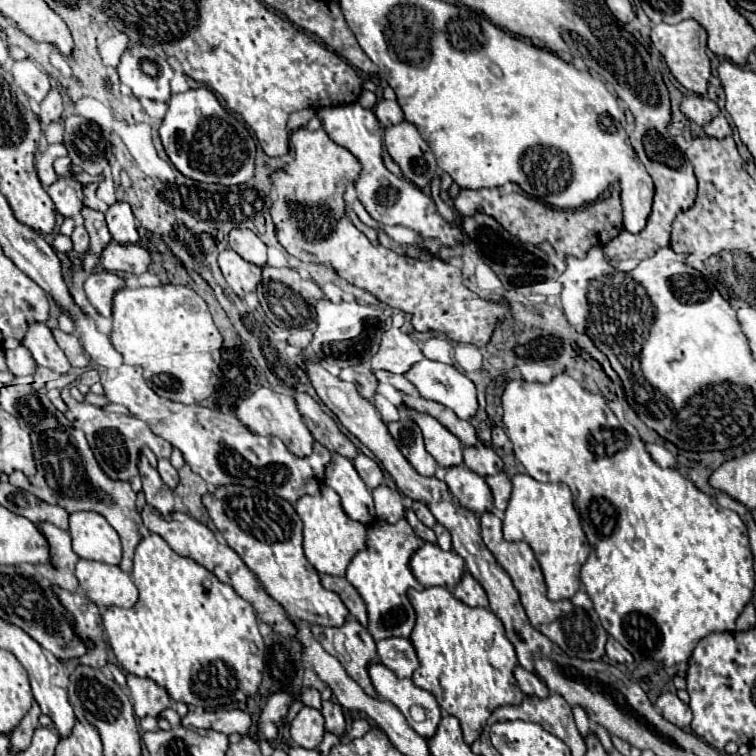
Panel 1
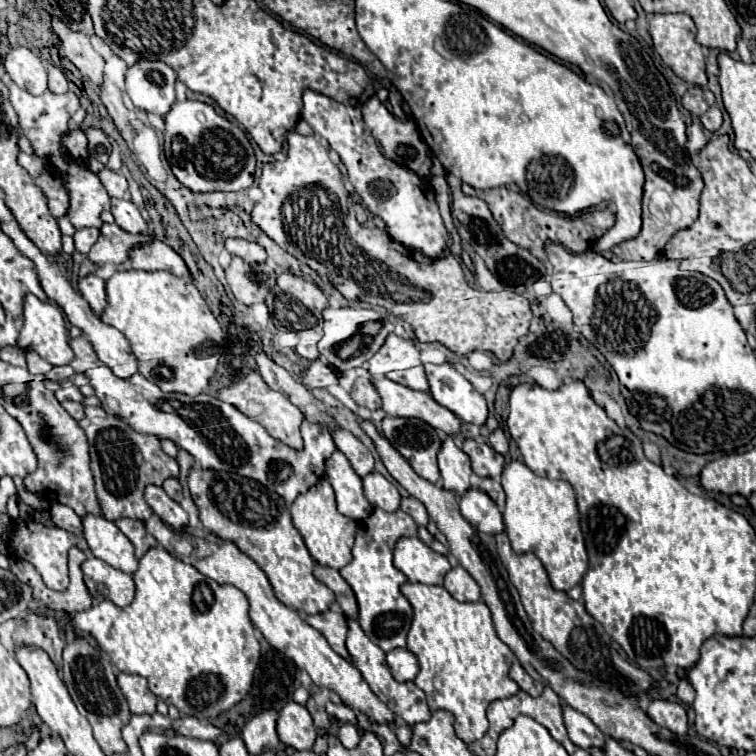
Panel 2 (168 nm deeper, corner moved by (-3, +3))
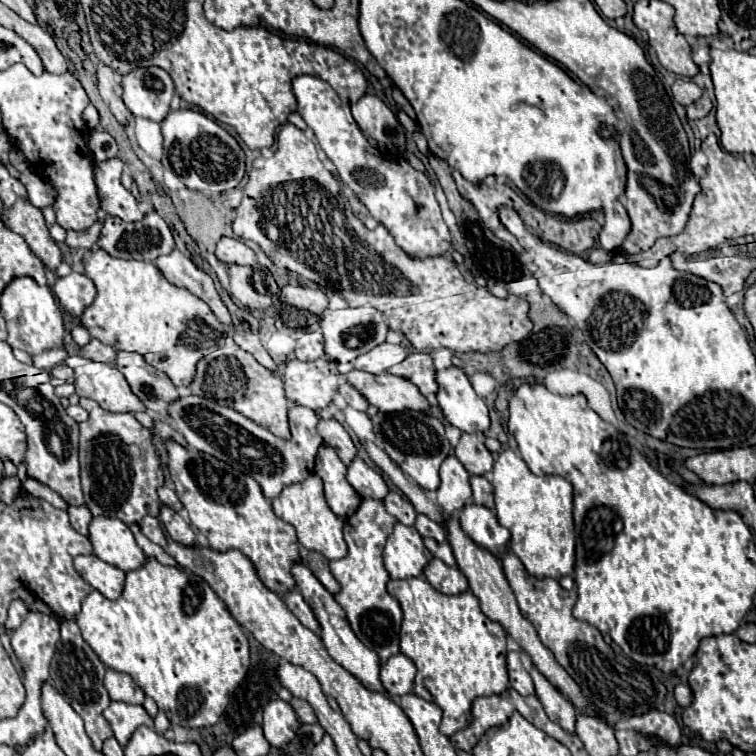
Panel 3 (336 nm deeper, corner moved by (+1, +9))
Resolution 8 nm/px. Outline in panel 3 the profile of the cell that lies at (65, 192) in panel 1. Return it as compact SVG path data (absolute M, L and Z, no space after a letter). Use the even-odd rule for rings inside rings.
M24 170L20 174L20 180L24 182L24 186L28 190L28 198L36 208L42 210L42 208L48 208L54 204L54 200L56 200L54 186L48 180L44 180L42 176L38 176L34 170Z

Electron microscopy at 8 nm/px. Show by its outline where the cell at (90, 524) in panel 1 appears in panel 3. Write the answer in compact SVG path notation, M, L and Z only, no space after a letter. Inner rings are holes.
M106 516L92 518L88 538L94 546L94 554L100 560L118 566L124 572L138 570L146 562L144 552L134 540L134 534L122 520Z

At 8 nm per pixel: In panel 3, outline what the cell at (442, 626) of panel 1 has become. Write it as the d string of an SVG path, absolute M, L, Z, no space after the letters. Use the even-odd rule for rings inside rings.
M406 578L406 580L390 580L388 592L400 602L404 620L400 632L400 652L406 654L418 668L414 680L414 692L434 702L442 708L444 718L440 724L440 732L444 736L452 736L458 730L464 730L472 722L472 702L480 696L502 694L508 690L508 672L506 672L506 634L500 624L488 620L480 610L480 600L470 592L462 592L456 596L446 596L430 586L428 580L422 578Z

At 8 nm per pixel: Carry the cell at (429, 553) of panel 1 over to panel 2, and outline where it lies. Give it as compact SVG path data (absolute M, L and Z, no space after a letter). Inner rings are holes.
M418 536L412 538L400 538L396 548L394 548L394 566L410 580L410 582L420 582L420 584L442 584L446 572L452 568L448 558L430 550Z

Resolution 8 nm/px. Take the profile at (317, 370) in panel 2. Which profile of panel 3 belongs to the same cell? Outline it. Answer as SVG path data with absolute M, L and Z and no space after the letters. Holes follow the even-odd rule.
M320 358L314 362L290 360L284 370L286 398L314 412L326 408L338 390L336 362Z

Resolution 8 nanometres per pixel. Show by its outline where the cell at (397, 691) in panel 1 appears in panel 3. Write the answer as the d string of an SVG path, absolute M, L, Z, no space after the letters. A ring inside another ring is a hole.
M298 562L298 564L292 566L292 576L294 576L296 586L300 588L304 600L312 606L312 610L314 610L314 614L316 614L320 626L322 626L320 638L322 638L322 642L324 642L328 654L330 654L342 668L346 668L350 674L354 674L366 688L370 688L372 692L380 692L380 694L388 696L386 688L384 688L382 682L380 682L380 658L378 658L378 654L376 654L372 648L364 646L364 644L358 640L358 636L352 632L344 608L334 600L334 596L332 596L330 592L326 592L326 588L322 588L322 584L318 584L316 576L308 570L308 566L306 566L304 562Z

